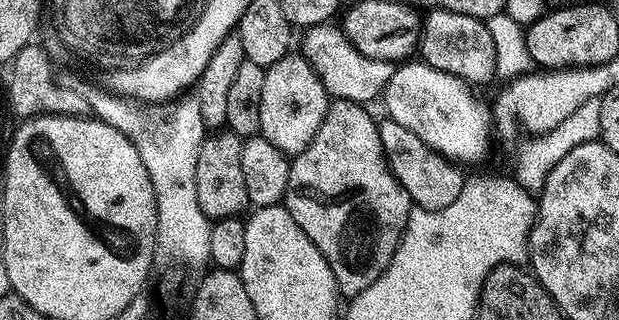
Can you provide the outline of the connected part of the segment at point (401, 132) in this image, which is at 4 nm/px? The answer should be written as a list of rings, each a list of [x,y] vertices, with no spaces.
[[[382,119],[379,127],[381,148],[385,151],[385,162],[392,170],[393,176],[403,186],[403,190],[407,190],[410,201],[416,207],[434,212],[455,200],[463,183],[460,167],[428,149],[415,134],[393,120]]]

